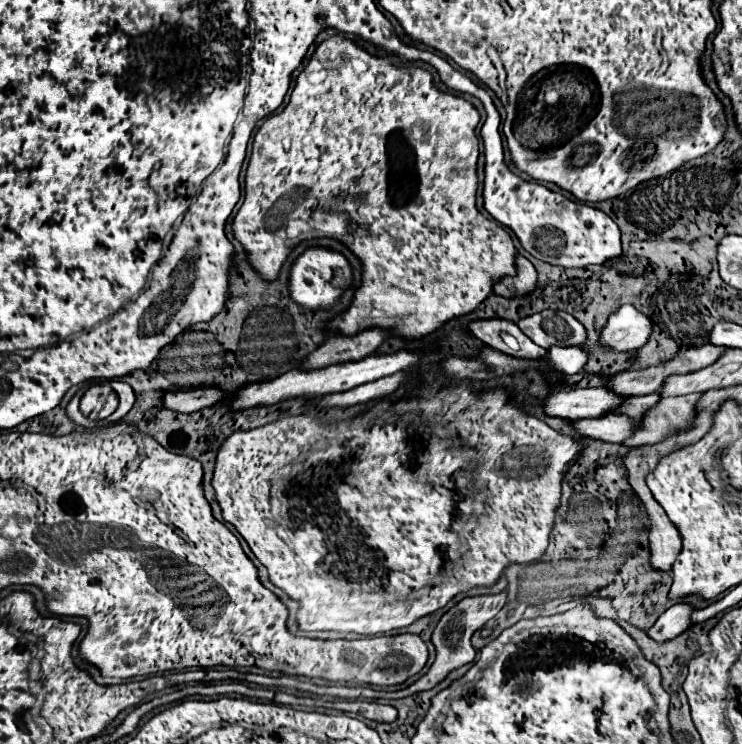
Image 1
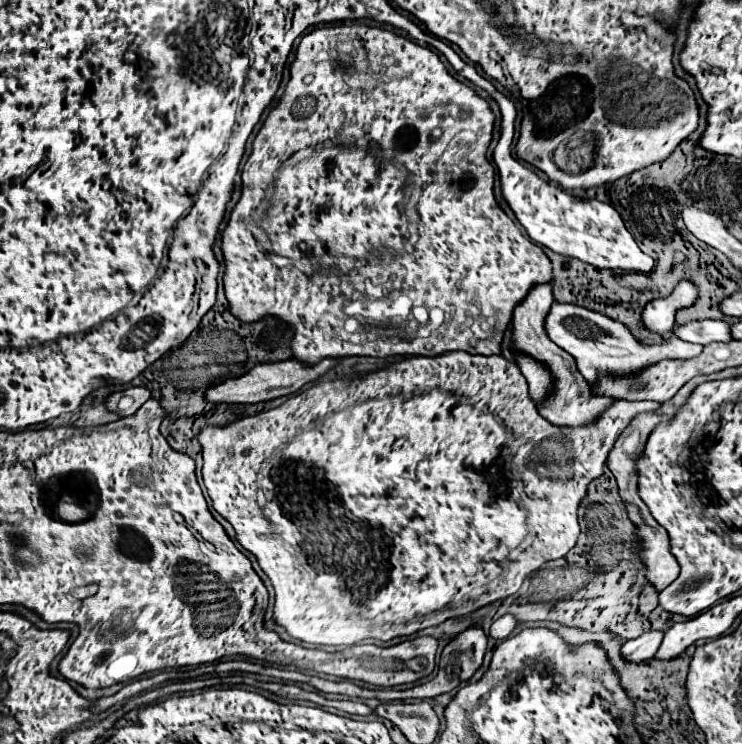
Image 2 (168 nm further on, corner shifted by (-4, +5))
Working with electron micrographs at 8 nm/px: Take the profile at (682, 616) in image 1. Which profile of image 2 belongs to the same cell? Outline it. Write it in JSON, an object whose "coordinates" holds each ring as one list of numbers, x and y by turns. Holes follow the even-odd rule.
{"coordinates":[[662,631,642,633,640,637,626,641,626,643,620,647,620,655,622,655,626,661,630,661,630,663,644,663,644,661,648,661,648,659,654,657,656,645,660,645,660,637,662,637,662,635,664,635]]}

